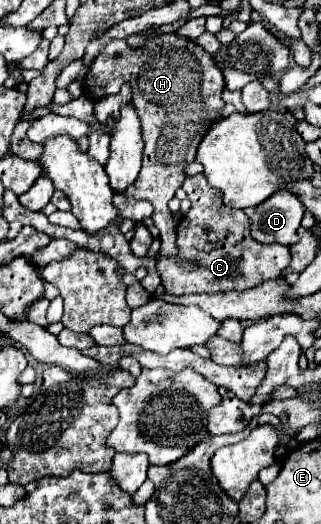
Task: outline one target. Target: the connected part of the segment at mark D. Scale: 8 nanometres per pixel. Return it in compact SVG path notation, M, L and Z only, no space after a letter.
M277 190L265 202L255 208L251 236L261 244L285 244L291 246L299 240L297 228L301 226L305 206L293 192Z

